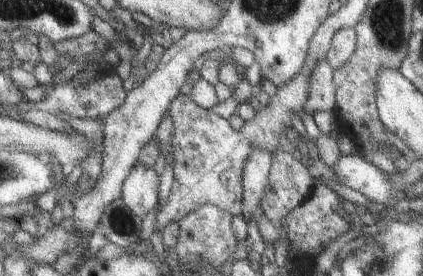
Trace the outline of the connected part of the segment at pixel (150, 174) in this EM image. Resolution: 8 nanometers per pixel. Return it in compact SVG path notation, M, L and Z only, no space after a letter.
M136 163L128 172L119 189L119 198L130 213L140 220L158 204L158 176L152 169Z

